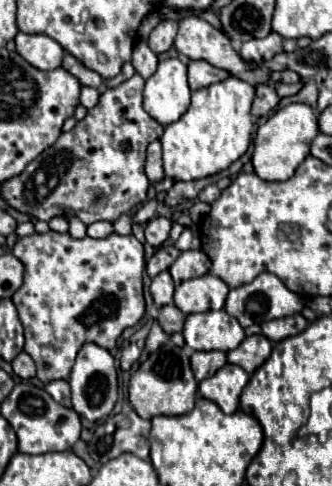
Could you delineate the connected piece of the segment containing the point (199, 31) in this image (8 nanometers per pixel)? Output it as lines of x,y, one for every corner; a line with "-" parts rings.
187,16
179,22
179,32
177,32
177,38
175,38
175,48
185,54
187,58
191,60
207,60
209,64
229,72
231,76
237,76
245,82
249,82
249,78
257,78
257,84
269,84
271,88
277,90
279,96
293,96
299,92
299,88
303,84
283,84
283,82
273,82
269,72
267,70
261,70
261,68
249,68
249,64
245,64
241,58
237,58
237,54
233,54
233,46
231,46
231,40
221,34
219,30
215,30
207,20
199,18
199,16

